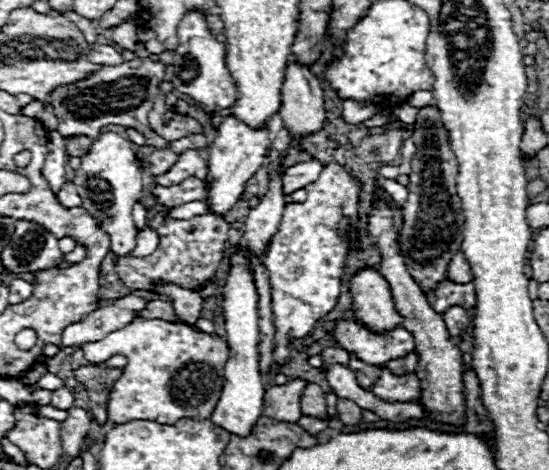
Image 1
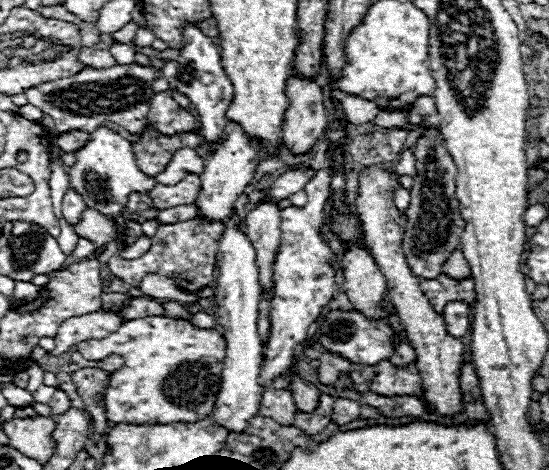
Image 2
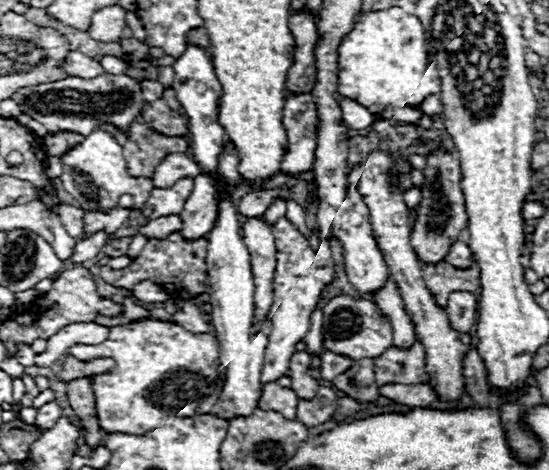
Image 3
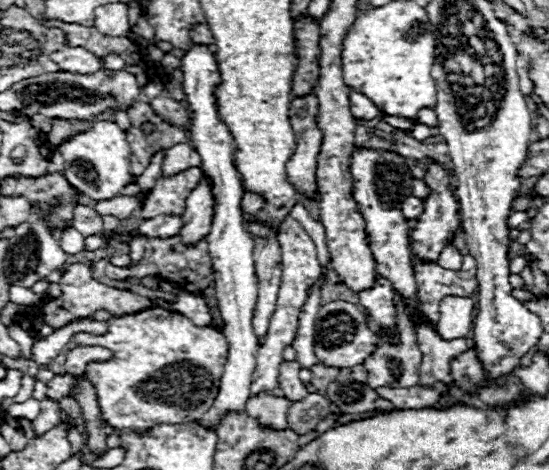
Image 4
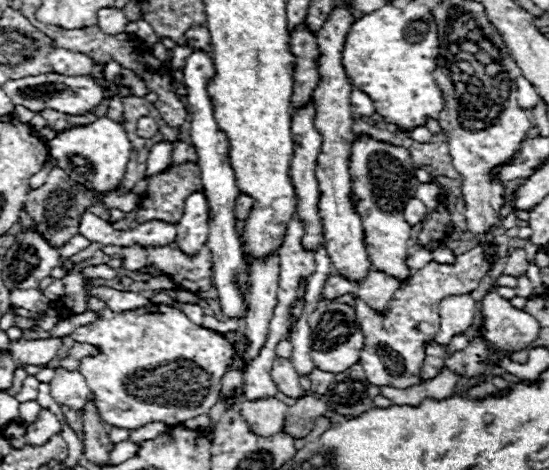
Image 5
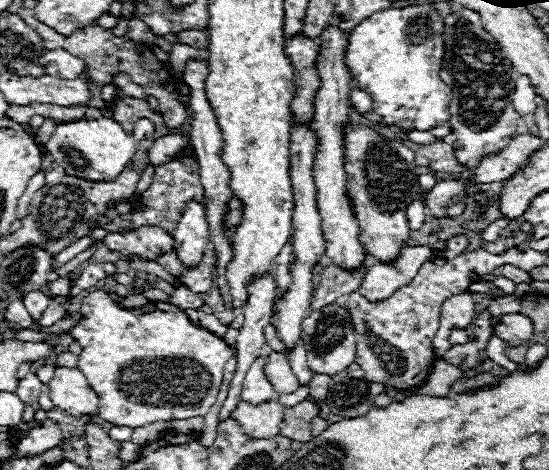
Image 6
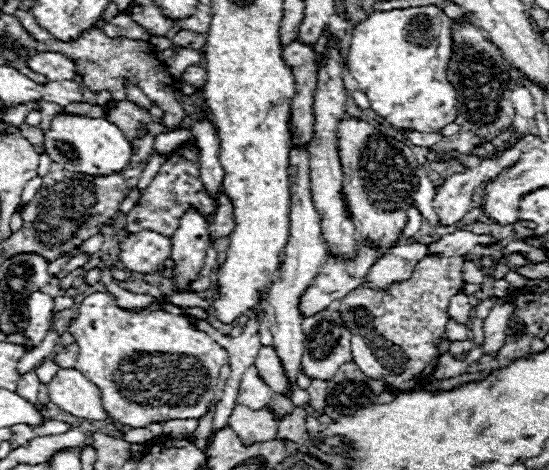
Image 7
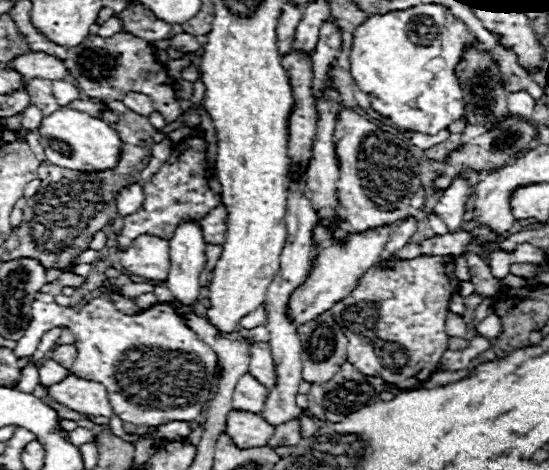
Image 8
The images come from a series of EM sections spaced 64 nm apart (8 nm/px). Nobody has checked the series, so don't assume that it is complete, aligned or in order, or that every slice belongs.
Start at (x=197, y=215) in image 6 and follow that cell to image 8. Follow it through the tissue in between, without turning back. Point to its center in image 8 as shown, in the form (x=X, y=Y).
(x=187, y=246)

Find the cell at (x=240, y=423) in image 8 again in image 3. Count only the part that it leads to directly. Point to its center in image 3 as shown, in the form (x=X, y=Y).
(x=280, y=399)

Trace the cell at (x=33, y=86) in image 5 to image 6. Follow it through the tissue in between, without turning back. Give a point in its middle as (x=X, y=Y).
(x=16, y=90)

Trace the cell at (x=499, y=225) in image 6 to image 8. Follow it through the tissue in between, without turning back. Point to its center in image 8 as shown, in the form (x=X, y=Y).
(x=453, y=244)

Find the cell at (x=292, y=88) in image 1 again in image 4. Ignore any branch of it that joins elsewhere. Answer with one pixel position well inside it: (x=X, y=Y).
(x=301, y=167)

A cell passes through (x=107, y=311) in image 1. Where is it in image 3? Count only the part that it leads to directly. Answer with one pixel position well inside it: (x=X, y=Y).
(x=78, y=334)

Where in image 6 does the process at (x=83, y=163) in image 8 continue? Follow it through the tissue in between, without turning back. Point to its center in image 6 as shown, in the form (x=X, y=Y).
(x=98, y=151)

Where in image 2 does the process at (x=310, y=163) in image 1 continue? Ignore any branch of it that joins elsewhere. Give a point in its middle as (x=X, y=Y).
(x=294, y=181)

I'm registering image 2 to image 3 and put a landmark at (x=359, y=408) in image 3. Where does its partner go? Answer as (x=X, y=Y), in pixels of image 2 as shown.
(x=353, y=415)

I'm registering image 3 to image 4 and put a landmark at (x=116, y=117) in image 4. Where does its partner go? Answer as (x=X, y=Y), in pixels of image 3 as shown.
(x=110, y=124)

